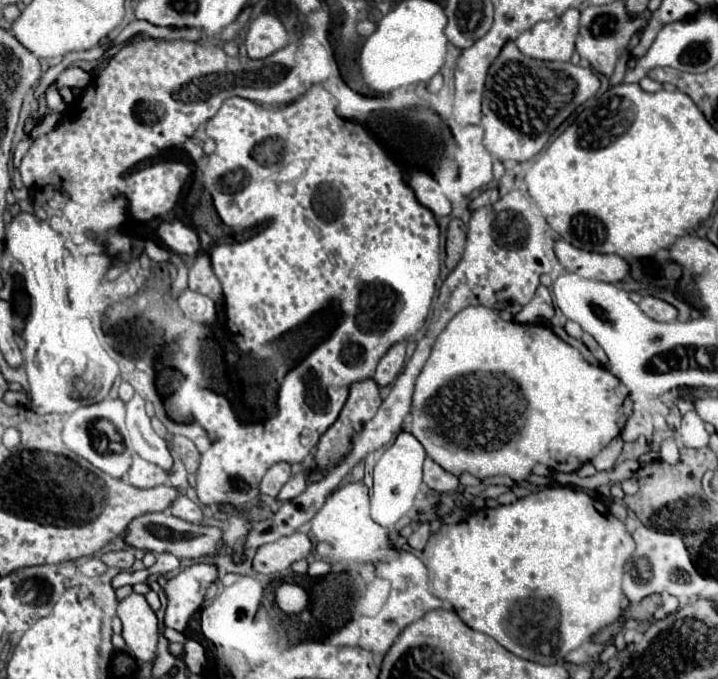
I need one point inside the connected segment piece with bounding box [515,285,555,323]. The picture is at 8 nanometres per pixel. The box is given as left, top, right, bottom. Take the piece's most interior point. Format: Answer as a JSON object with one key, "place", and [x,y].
{"place":[541,306]}

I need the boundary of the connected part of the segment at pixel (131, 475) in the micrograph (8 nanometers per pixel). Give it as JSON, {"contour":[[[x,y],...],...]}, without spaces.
{"contour":[[[141,457],[133,459],[133,465],[127,473],[127,481],[139,489],[151,489],[157,485],[165,485],[169,481],[167,473],[159,469],[157,465],[151,465],[149,461],[143,461]]]}

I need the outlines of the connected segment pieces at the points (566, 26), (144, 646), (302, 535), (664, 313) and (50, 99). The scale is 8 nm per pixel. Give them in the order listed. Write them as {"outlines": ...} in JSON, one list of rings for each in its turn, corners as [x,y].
{"outlines":[[[[569,9],[561,17],[541,21],[533,29],[521,33],[515,43],[527,57],[545,61],[569,61],[575,51],[579,29],[579,9]]],[[[131,593],[119,603],[117,615],[123,621],[126,652],[138,662],[153,661],[159,641],[159,619],[145,595]]],[[[305,531],[281,537],[271,545],[263,545],[253,559],[253,569],[257,573],[281,573],[289,569],[295,561],[305,559],[311,553],[311,539]]],[[[643,297],[639,307],[647,317],[655,321],[675,321],[677,319],[677,309],[657,297]]],[[[49,87],[45,95],[47,95],[47,105],[49,105],[51,111],[57,111],[57,113],[59,113],[59,111],[65,109],[65,105],[63,105],[63,101],[61,101],[61,95],[59,95],[59,91],[57,91],[55,87]]]]}

